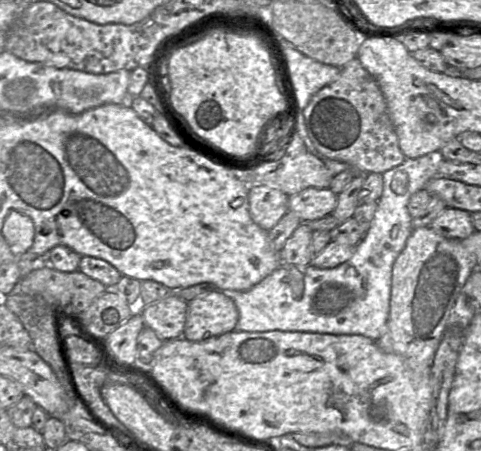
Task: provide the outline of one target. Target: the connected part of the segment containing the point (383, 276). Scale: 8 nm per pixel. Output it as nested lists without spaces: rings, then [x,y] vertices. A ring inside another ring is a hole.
[[[433,152],[427,155],[408,159],[406,158],[402,164],[396,166],[382,174],[383,177],[383,191],[380,199],[377,202],[377,210],[375,211],[373,221],[367,233],[364,235],[363,239],[354,249],[353,256],[346,262],[340,264],[337,267],[330,269],[320,269],[312,264],[307,266],[295,266],[289,264],[282,264],[275,271],[265,277],[262,281],[257,283],[255,286],[247,291],[236,291],[236,290],[226,290],[223,291],[227,296],[233,299],[235,302],[238,312],[239,319],[234,331],[246,331],[246,332],[267,332],[273,330],[280,331],[299,331],[299,332],[313,332],[322,334],[333,334],[333,335],[362,335],[376,341],[383,333],[390,311],[390,296],[391,296],[391,283],[392,283],[392,267],[399,256],[401,251],[406,245],[408,237],[411,235],[412,228],[412,217],[408,212],[408,202],[414,193],[425,188],[425,185],[429,180],[438,176],[438,164],[440,160],[443,159],[441,152]]]

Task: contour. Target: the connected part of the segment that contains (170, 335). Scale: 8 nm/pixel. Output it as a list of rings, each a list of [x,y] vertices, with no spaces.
[[[175,293],[143,307],[141,315],[146,327],[151,328],[163,341],[177,339],[183,336],[186,323],[188,302]]]

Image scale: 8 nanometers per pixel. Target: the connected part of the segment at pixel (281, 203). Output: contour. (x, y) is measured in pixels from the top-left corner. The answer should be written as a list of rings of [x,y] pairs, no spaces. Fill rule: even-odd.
[[[250,185],[248,202],[252,220],[263,230],[271,230],[289,211],[288,195],[268,185]]]

